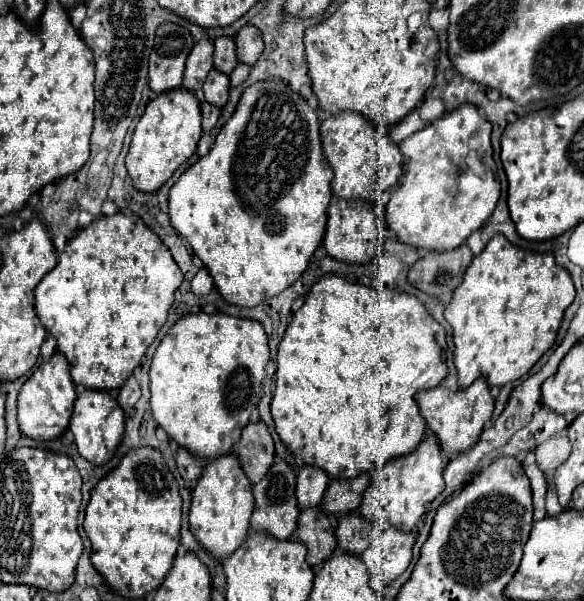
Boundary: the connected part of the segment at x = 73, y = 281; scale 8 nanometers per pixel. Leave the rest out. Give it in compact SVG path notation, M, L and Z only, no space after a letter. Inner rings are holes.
M121 212L101 216L87 228L73 234L65 250L57 256L57 266L35 288L35 312L45 330L57 340L61 352L71 366L71 380L91 390L119 390L139 366L149 344L167 320L173 304L173 292L183 282L181 270L175 266L169 248L145 228L145 222Z

